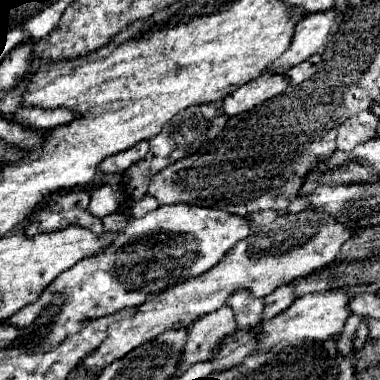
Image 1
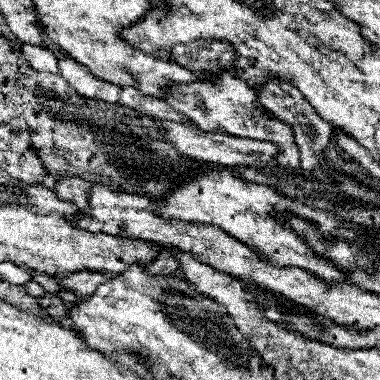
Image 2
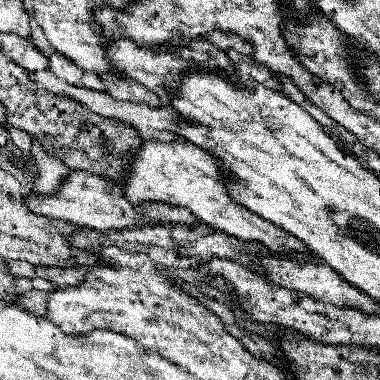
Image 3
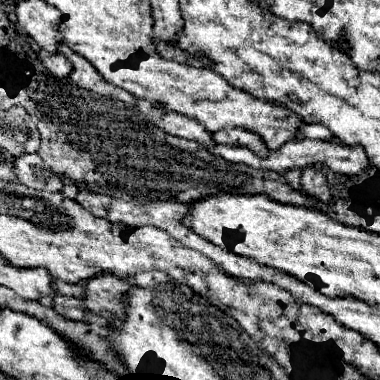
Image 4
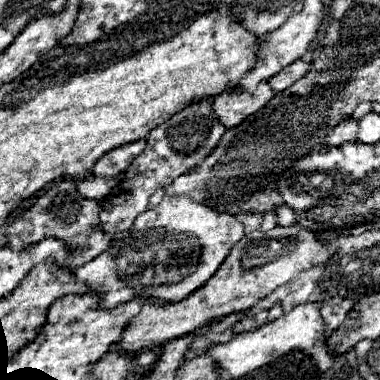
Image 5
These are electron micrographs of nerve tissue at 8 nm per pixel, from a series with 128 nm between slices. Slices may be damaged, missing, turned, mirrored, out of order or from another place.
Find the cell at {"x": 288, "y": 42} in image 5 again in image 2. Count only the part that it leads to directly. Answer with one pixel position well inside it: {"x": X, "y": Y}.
{"x": 20, "y": 14}

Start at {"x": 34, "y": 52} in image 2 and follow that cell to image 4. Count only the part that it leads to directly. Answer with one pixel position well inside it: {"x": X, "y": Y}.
{"x": 56, "y": 64}

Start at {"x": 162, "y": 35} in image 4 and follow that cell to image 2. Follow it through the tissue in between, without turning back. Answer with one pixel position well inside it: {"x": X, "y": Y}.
{"x": 201, "y": 56}

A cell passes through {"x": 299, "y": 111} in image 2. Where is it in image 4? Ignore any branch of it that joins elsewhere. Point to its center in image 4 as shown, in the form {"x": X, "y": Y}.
{"x": 315, "y": 183}

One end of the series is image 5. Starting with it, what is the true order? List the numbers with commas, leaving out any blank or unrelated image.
5, 1, 4, 2, 3

